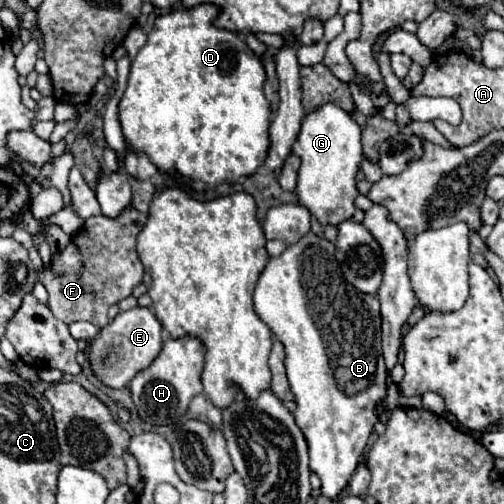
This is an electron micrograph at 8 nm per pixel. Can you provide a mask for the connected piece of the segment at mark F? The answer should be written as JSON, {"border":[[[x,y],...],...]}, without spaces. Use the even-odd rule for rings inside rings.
{"border":[[[128,210],[118,218],[92,216],[62,252],[52,254],[50,264],[42,264],[38,280],[48,290],[48,308],[54,318],[64,324],[76,320],[88,320],[100,328],[108,324],[108,308],[130,296],[142,282],[144,270],[134,246],[144,224],[146,216],[138,210]]]}

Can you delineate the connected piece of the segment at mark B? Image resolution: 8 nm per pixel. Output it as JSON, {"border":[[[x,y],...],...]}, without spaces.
{"border":[[[308,230],[296,244],[288,246],[280,256],[272,256],[268,260],[254,290],[254,308],[286,348],[284,362],[296,402],[294,420],[308,442],[310,470],[322,482],[322,496],[334,500],[348,486],[348,480],[364,454],[368,438],[378,424],[378,398],[386,394],[378,298],[354,290],[354,286],[350,286],[350,282],[342,276],[334,256],[334,244]]]}

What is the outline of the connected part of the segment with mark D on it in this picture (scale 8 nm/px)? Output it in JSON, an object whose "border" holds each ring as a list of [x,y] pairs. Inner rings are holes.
{"border":[[[200,4],[194,8],[186,8],[186,10],[176,10],[164,16],[158,16],[154,22],[152,32],[148,34],[146,44],[142,46],[142,50],[138,52],[138,56],[132,60],[130,64],[130,76],[128,76],[128,86],[126,92],[118,104],[118,120],[124,132],[124,140],[126,144],[130,144],[136,152],[144,152],[150,162],[160,170],[160,172],[180,172],[186,178],[192,178],[194,182],[206,184],[208,188],[216,188],[222,182],[236,182],[240,176],[250,176],[258,170],[258,166],[264,164],[266,158],[266,146],[270,146],[270,136],[268,136],[268,128],[270,128],[270,104],[266,102],[264,90],[262,90],[262,82],[266,80],[266,74],[262,74],[262,62],[258,62],[258,56],[242,42],[236,42],[232,38],[232,34],[228,34],[226,30],[216,30],[212,26],[212,20],[218,16],[218,8],[212,4]]]}

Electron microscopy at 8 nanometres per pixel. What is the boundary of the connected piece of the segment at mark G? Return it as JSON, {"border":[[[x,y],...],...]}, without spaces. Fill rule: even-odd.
{"border":[[[326,102],[324,106],[302,118],[298,138],[292,146],[292,152],[300,158],[296,194],[300,204],[306,206],[312,214],[316,214],[324,226],[336,226],[352,218],[352,214],[356,212],[354,198],[358,196],[358,190],[354,178],[364,156],[360,134],[362,132],[358,124],[350,120],[348,112],[344,112],[332,102]]]}

